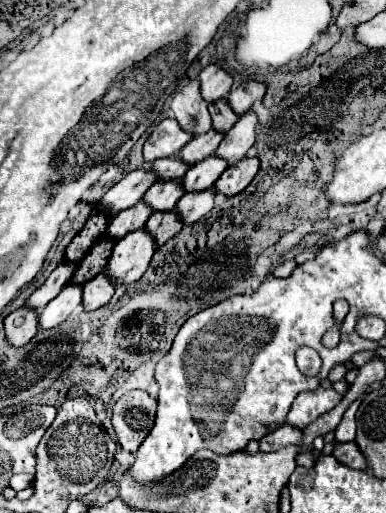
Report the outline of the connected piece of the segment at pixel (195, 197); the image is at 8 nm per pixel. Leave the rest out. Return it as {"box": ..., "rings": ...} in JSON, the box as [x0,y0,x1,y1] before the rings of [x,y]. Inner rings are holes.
{"box":[175,188,217,224],"rings":[[[207,188],[201,192],[187,192],[175,206],[177,212],[185,216],[185,224],[193,224],[195,220],[199,220],[199,214],[203,214],[203,210],[213,210],[215,194],[217,194],[215,188]]]}

